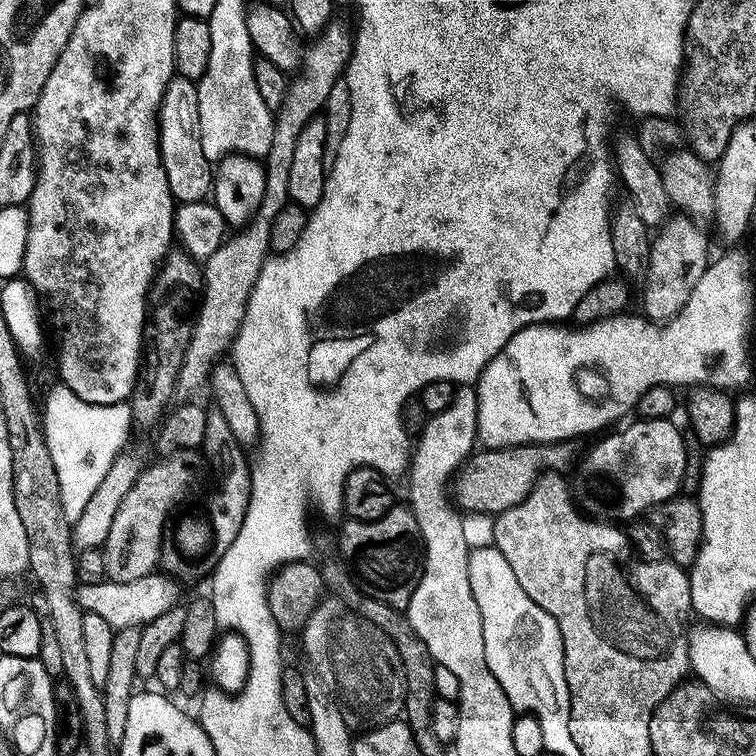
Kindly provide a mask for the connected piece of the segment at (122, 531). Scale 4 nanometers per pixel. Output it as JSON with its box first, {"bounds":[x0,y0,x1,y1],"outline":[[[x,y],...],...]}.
{"bounds":[102,450,196,583],"outline":[[[192,450],[161,455],[161,460],[154,461],[149,468],[147,465],[141,471],[137,481],[125,494],[102,547],[106,560],[106,577],[109,581],[128,583],[157,571],[160,545],[166,539],[168,515],[179,506],[196,478],[196,455]]]}

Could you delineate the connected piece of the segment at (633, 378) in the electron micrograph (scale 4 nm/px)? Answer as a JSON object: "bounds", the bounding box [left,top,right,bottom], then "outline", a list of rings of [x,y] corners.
{"bounds":[475,250,752,449],"outline":[[[724,250],[720,257],[713,259],[705,268],[702,278],[690,290],[690,298],[686,298],[686,306],[671,320],[663,324],[653,322],[643,315],[628,316],[629,314],[619,314],[610,317],[604,317],[601,320],[594,321],[593,324],[582,324],[564,328],[563,323],[549,322],[546,324],[532,324],[528,328],[520,328],[502,346],[502,350],[487,364],[480,372],[479,380],[475,381],[476,397],[478,398],[478,418],[476,426],[477,441],[485,449],[494,448],[515,448],[518,444],[555,444],[557,442],[572,442],[577,438],[575,436],[588,436],[591,432],[603,433],[611,429],[615,420],[620,420],[629,411],[635,409],[637,401],[650,386],[667,384],[677,386],[676,384],[688,384],[687,386],[707,386],[721,390],[733,390],[740,388],[752,376],[752,364],[748,361],[748,331],[752,328],[752,280],[748,277],[748,256],[744,252],[734,252],[738,250]]]}

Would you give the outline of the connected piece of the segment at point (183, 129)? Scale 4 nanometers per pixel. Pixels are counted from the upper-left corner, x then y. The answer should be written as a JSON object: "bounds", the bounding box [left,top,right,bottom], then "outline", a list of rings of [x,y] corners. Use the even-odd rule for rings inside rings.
{"bounds":[158,75,213,203],"outline":[[[173,75],[160,104],[158,113],[158,131],[160,133],[160,157],[170,182],[173,201],[194,203],[203,201],[212,187],[213,169],[204,157],[200,141],[200,119],[198,118],[197,81]]]}

